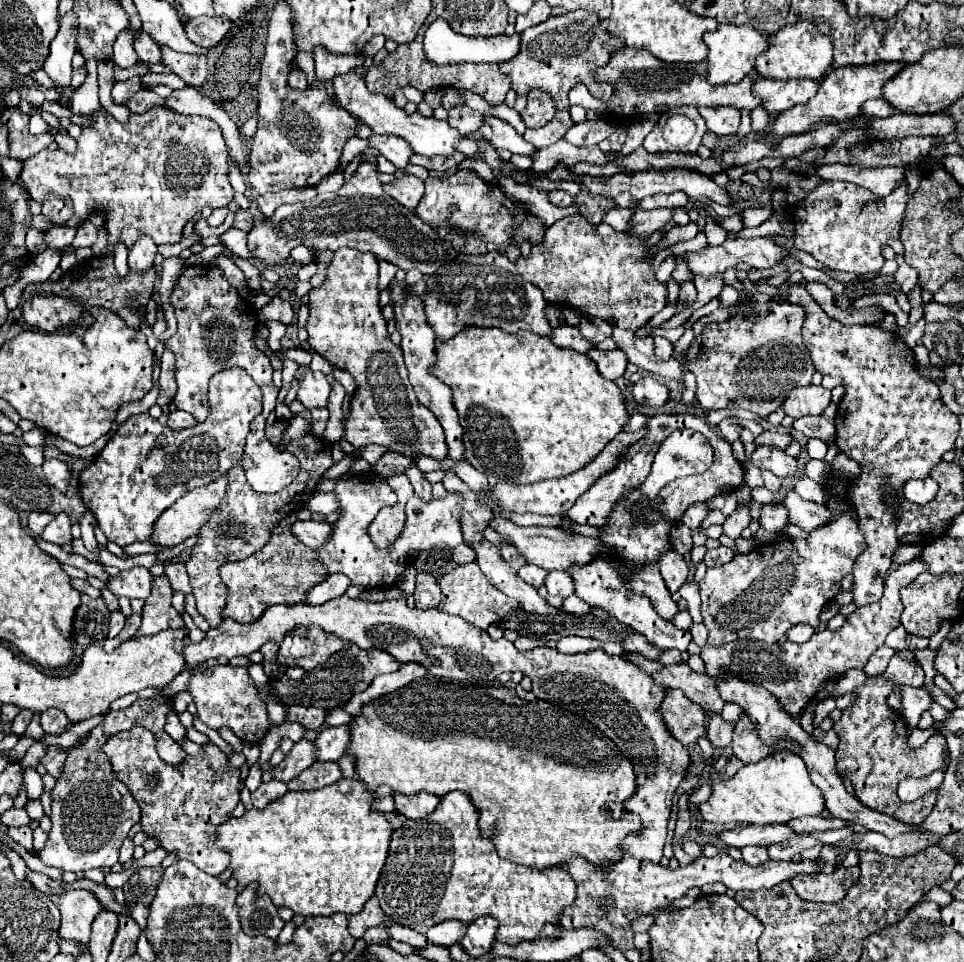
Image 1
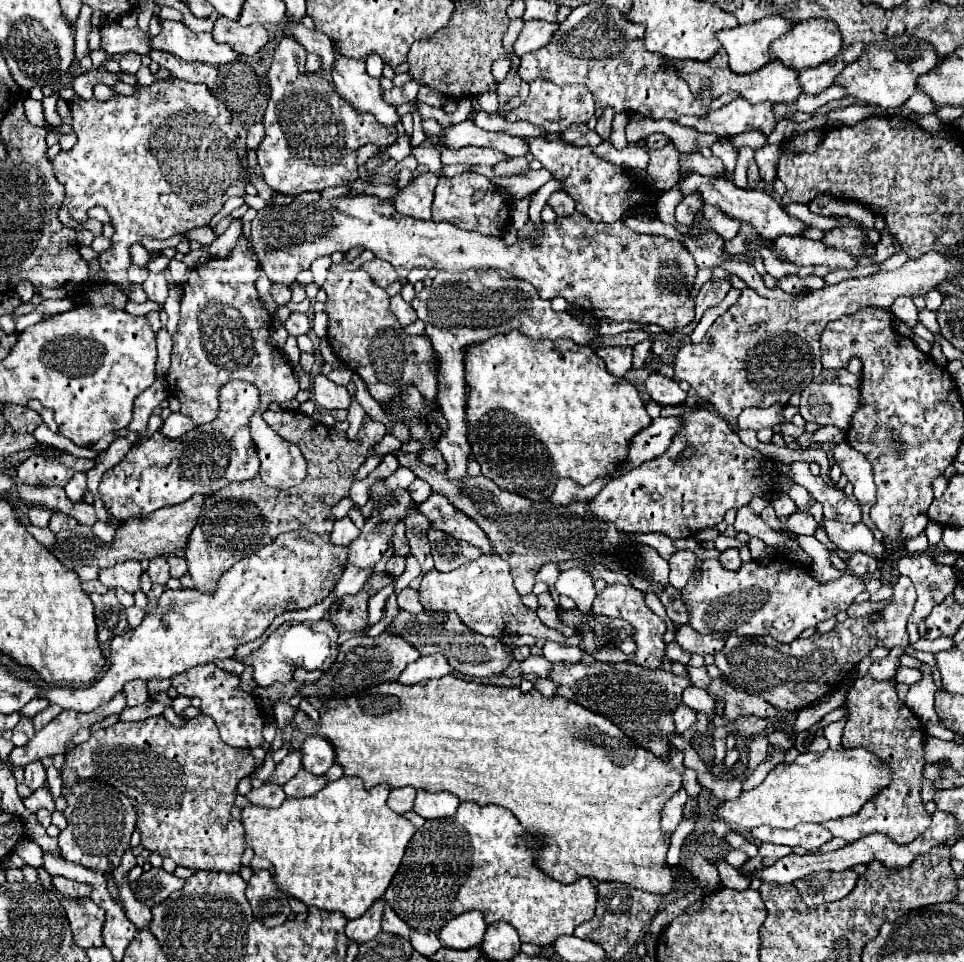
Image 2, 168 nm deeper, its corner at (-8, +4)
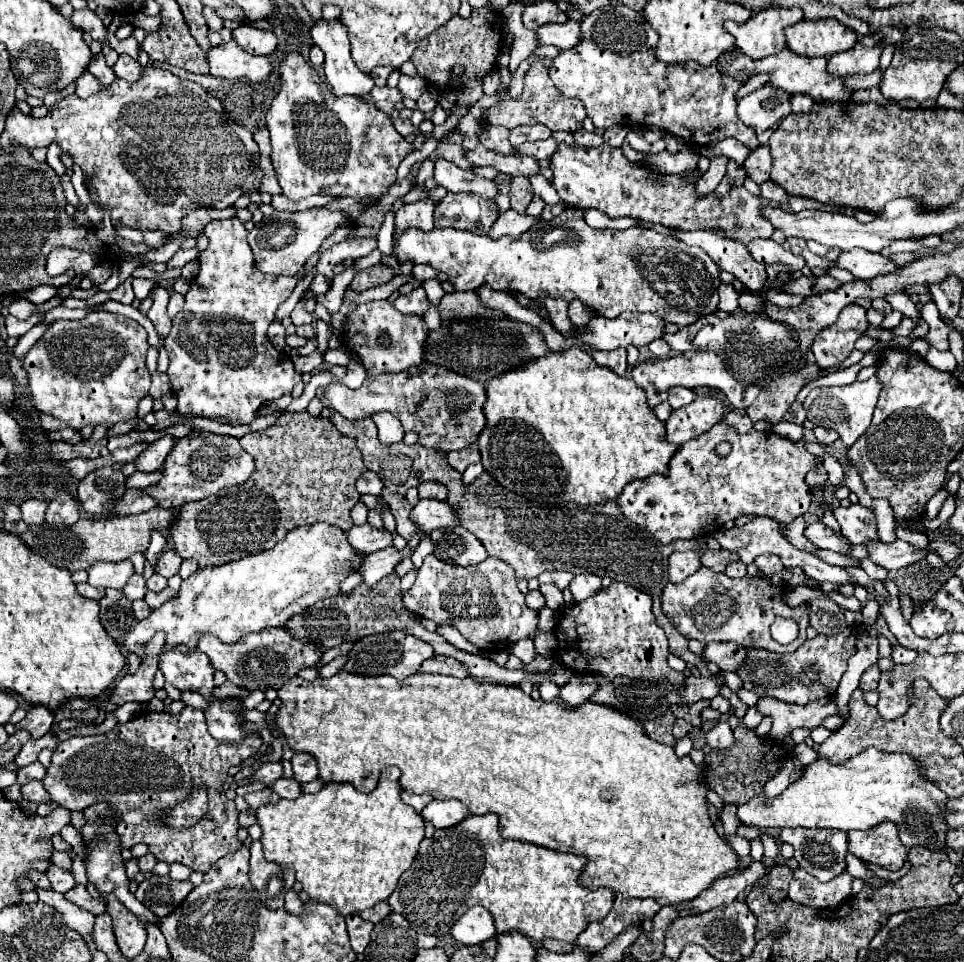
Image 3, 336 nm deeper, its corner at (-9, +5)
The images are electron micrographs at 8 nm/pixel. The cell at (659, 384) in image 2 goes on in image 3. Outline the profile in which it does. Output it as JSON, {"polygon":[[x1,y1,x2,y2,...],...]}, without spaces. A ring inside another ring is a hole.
{"polygon":[[675,386,675,388,671,388,671,390,669,390,669,398,667,398,667,402,671,404,673,410,683,408,683,406,691,404,693,400,695,400,695,392,689,390,689,388,683,388,683,386]]}

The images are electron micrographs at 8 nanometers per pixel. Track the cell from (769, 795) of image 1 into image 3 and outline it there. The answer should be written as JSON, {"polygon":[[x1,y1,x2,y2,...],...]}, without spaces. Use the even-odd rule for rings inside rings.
{"polygon":[[867,748,843,764,831,764,825,756,803,768,801,776,775,798,759,794,739,806,737,818,741,824,755,826,761,832,773,828,835,828,835,830,869,830,883,820,899,826,899,838,907,848,929,846,945,850,945,794,929,780,919,776,919,766,907,754,889,754],[937,832,937,842,929,842,929,834]]}

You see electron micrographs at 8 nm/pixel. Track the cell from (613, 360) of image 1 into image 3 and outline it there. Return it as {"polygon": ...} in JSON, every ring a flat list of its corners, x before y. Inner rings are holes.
{"polygon":[[619,348,619,350,611,350,611,352,589,352,593,356,595,362,599,362,601,366,611,368,617,376,623,376,627,370,627,350]]}

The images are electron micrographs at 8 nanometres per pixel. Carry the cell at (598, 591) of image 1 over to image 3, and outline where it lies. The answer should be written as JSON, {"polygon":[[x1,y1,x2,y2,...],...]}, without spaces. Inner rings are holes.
{"polygon":[[711,642,703,648,703,656,709,662,715,662,721,670,735,672,743,664,745,648,733,642]]}

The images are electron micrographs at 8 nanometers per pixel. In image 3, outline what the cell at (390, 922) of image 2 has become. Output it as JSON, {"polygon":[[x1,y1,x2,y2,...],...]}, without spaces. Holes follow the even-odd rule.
{"polygon":[[383,900,383,902,377,902,373,908,369,908,369,910,363,910,363,912,359,912,359,916,361,918,365,918,365,920,371,920,371,922,381,922,383,918,387,918,391,914,391,906]]}

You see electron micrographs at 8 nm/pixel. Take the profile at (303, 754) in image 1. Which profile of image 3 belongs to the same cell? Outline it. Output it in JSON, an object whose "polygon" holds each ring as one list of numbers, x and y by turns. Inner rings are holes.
{"polygon":[[265,762,261,764,255,772,253,772,253,780,255,782,263,782,265,786,273,784,277,778,283,776,283,766,281,762]]}

